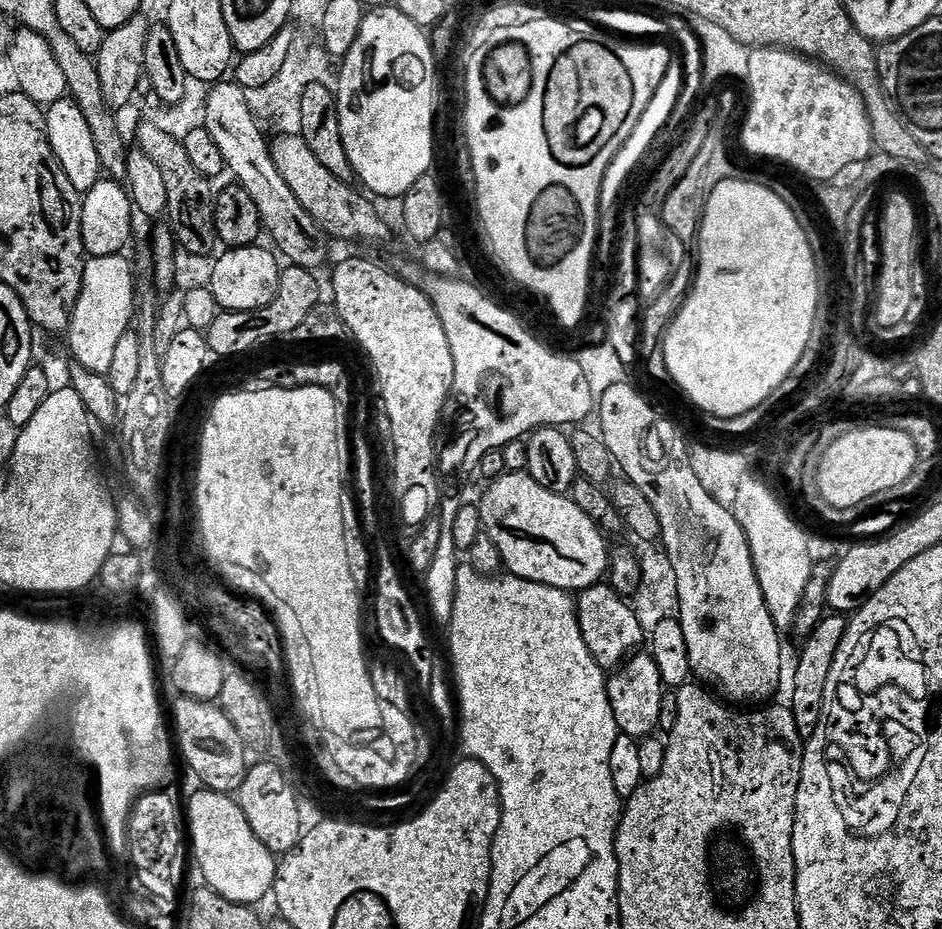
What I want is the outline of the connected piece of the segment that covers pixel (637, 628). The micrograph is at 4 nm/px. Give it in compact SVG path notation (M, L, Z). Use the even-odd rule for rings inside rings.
M608 582L585 588L575 597L576 617L582 638L586 638L586 650L590 650L594 662L598 662L598 666L605 670L619 668L646 640L646 631L639 622L635 607L624 600L627 599Z

